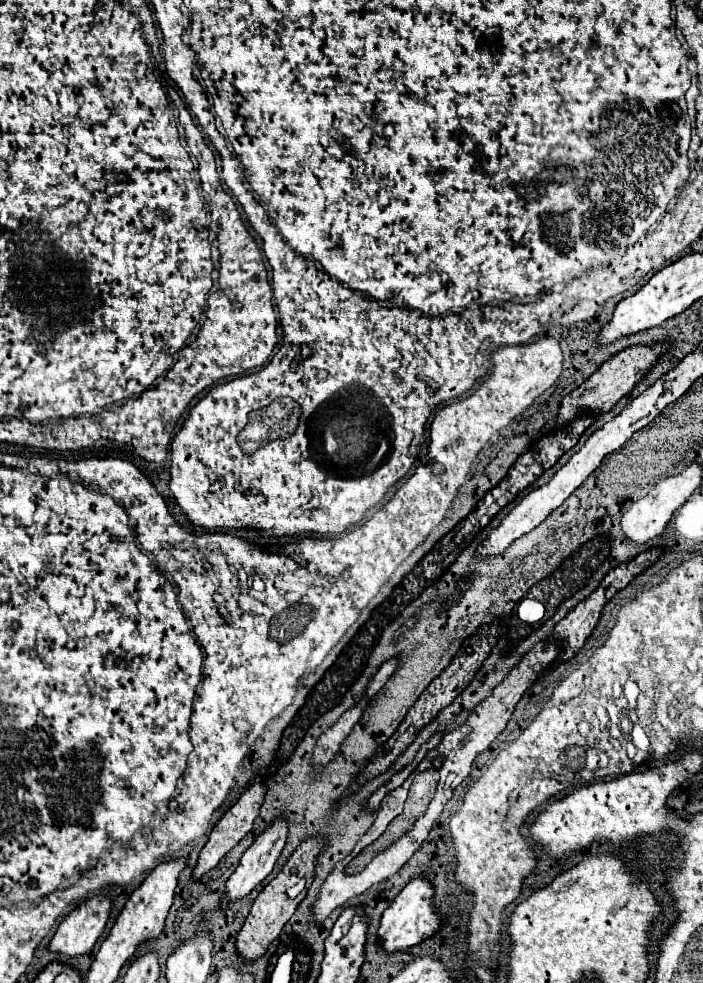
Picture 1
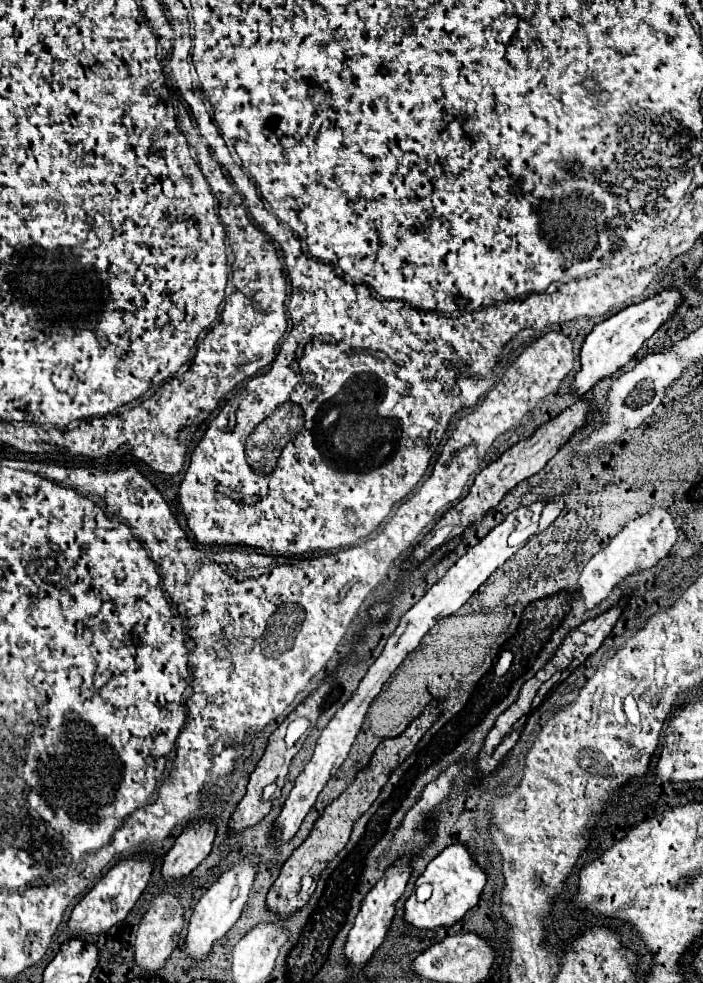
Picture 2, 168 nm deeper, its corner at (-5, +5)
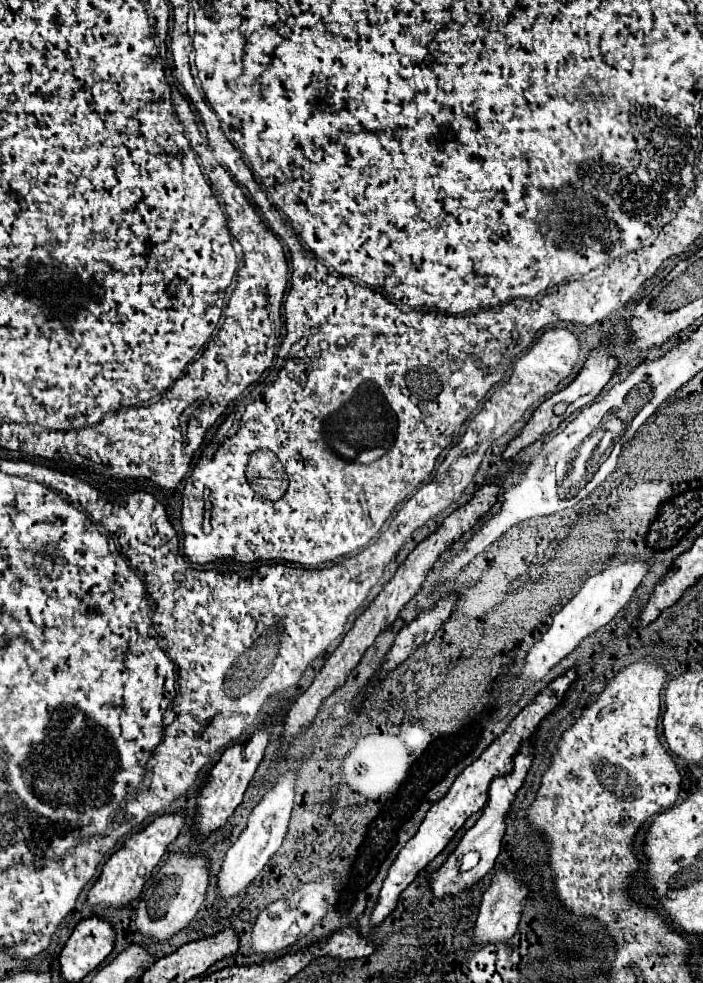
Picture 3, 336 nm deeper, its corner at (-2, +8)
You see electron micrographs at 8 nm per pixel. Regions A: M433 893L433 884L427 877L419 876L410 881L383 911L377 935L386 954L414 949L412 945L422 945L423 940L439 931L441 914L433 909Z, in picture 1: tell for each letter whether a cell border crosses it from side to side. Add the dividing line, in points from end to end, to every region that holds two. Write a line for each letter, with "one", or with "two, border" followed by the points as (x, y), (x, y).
A: one

